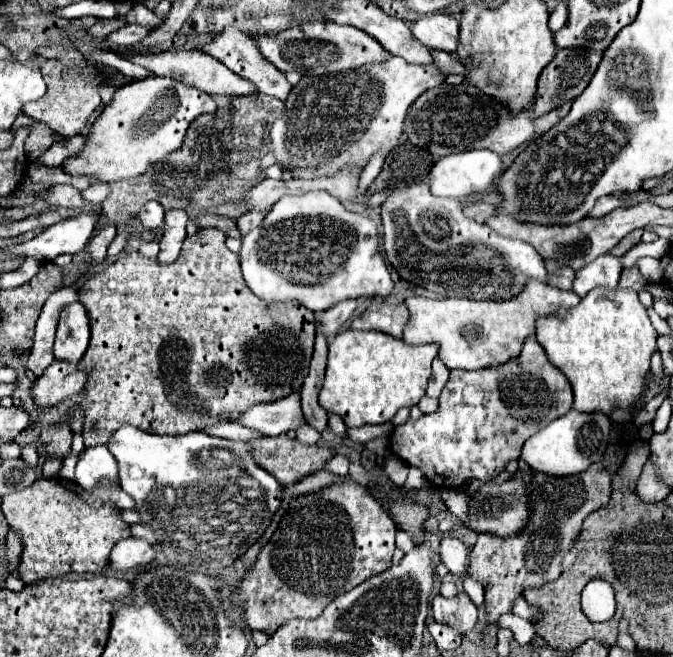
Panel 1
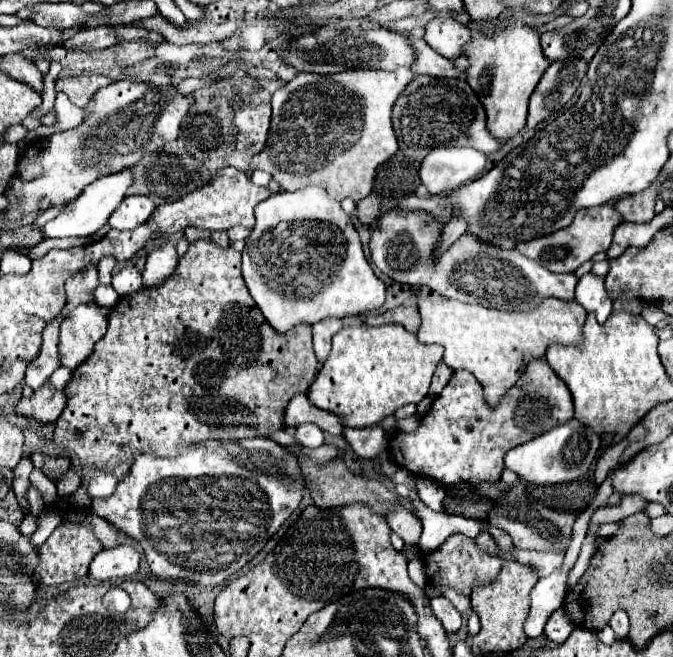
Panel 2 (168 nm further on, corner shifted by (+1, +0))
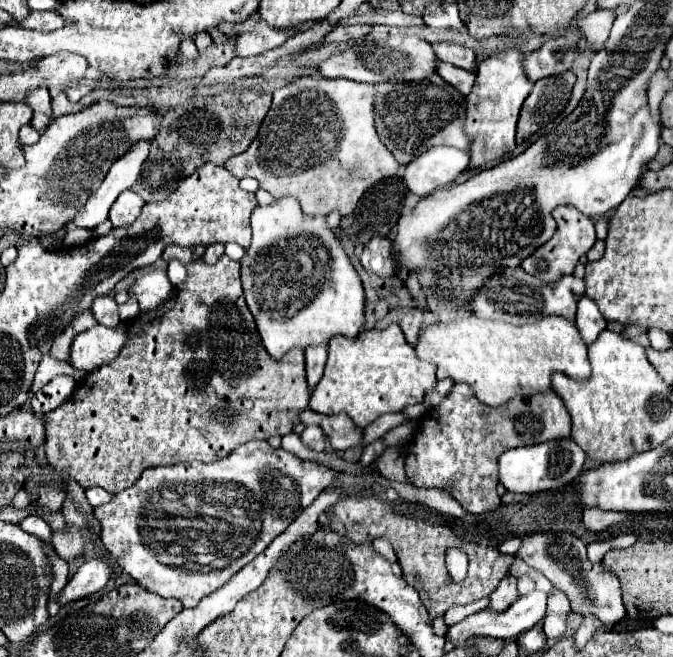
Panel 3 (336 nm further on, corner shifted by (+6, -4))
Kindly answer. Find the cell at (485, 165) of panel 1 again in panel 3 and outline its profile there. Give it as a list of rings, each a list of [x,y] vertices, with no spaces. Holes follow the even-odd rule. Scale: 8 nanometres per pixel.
[[[434,146],[406,166],[404,182],[412,194],[424,198],[436,188],[450,186],[464,170],[468,170],[468,164],[468,152],[448,146]]]

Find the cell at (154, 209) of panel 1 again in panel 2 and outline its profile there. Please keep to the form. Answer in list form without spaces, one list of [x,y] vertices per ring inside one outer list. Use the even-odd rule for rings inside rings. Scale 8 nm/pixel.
[[[127,196],[119,210],[111,214],[109,224],[115,230],[129,230],[137,228],[141,222],[149,218],[149,214],[155,210],[155,202],[149,196]]]

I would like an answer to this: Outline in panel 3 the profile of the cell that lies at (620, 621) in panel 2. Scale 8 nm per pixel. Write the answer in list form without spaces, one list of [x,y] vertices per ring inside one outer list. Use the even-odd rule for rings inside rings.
[[[534,532],[522,536],[522,546],[516,552],[530,568],[542,572],[558,590],[562,590],[572,602],[576,614],[596,614],[604,628],[614,628],[626,618],[622,604],[620,582],[614,574],[602,570],[602,564],[590,564],[586,558],[586,544],[568,532]]]

